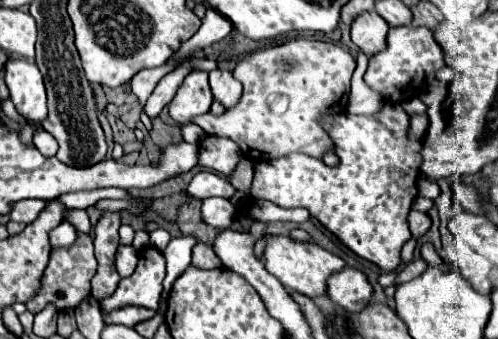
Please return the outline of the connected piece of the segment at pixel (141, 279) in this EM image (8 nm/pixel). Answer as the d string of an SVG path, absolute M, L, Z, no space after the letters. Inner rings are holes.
M149 246L139 254L135 274L123 278L115 294L109 296L107 300L101 300L101 310L111 312L127 304L157 310L163 278L165 278L165 256L157 248Z

